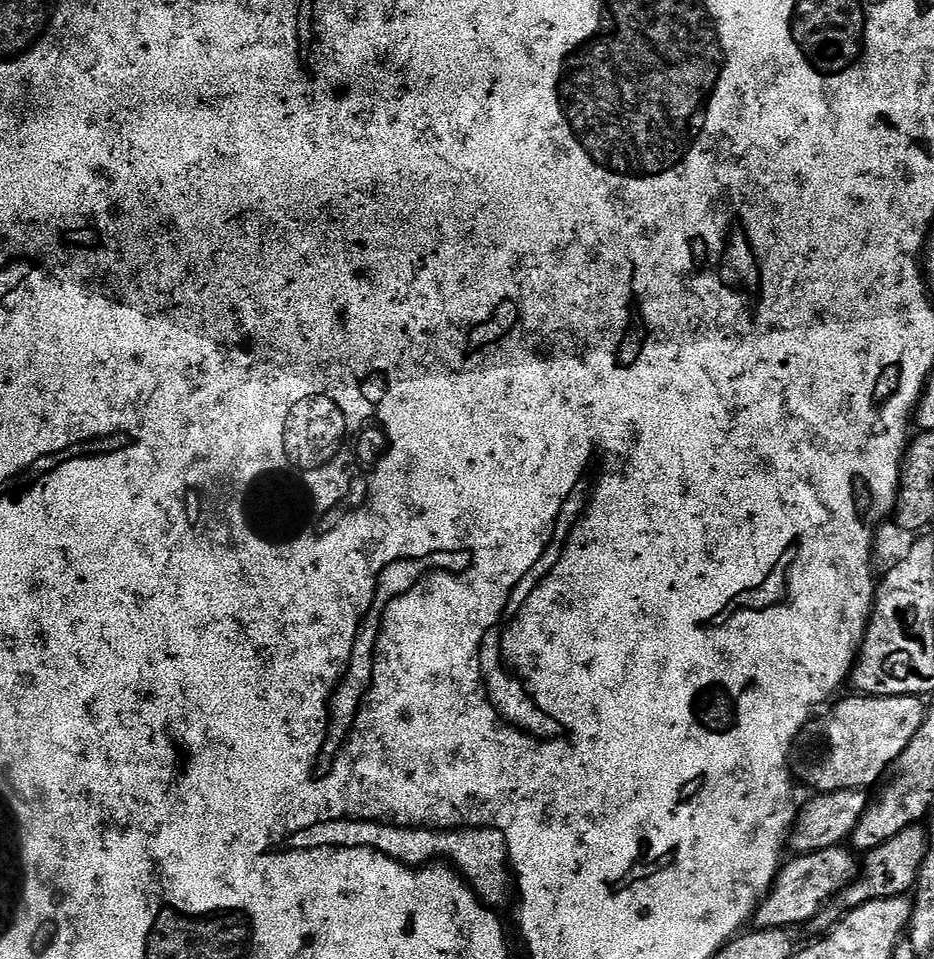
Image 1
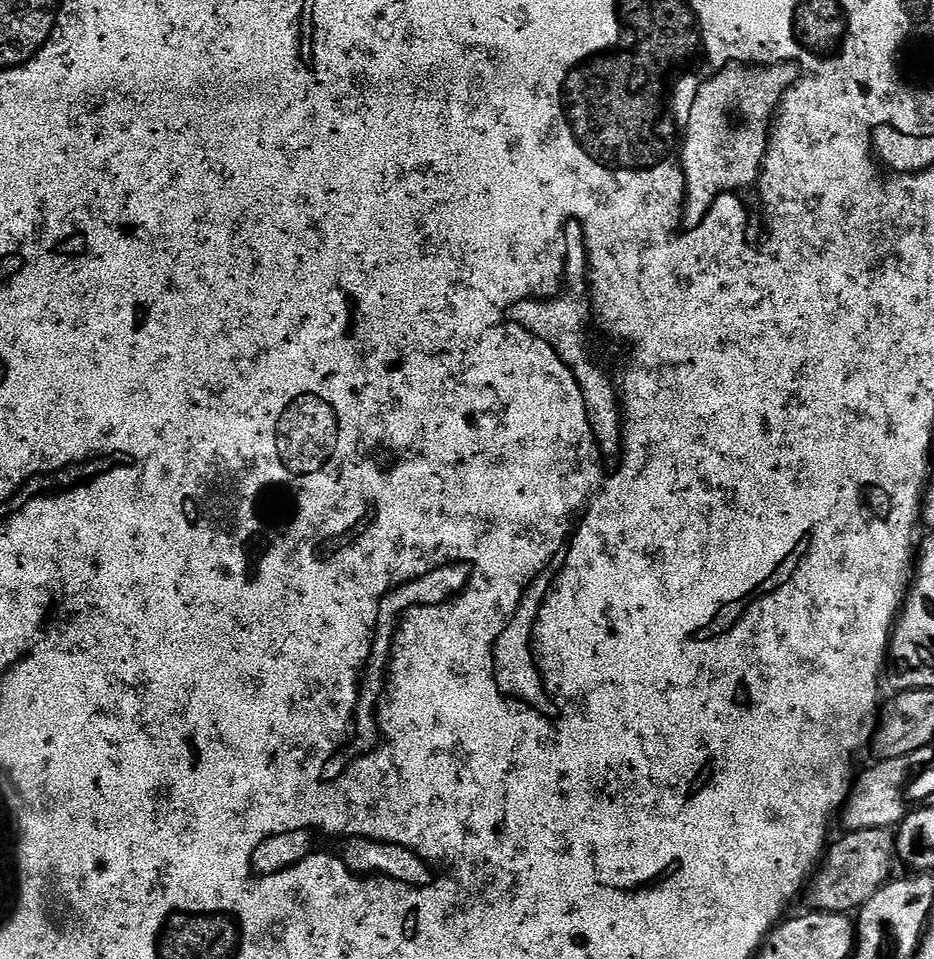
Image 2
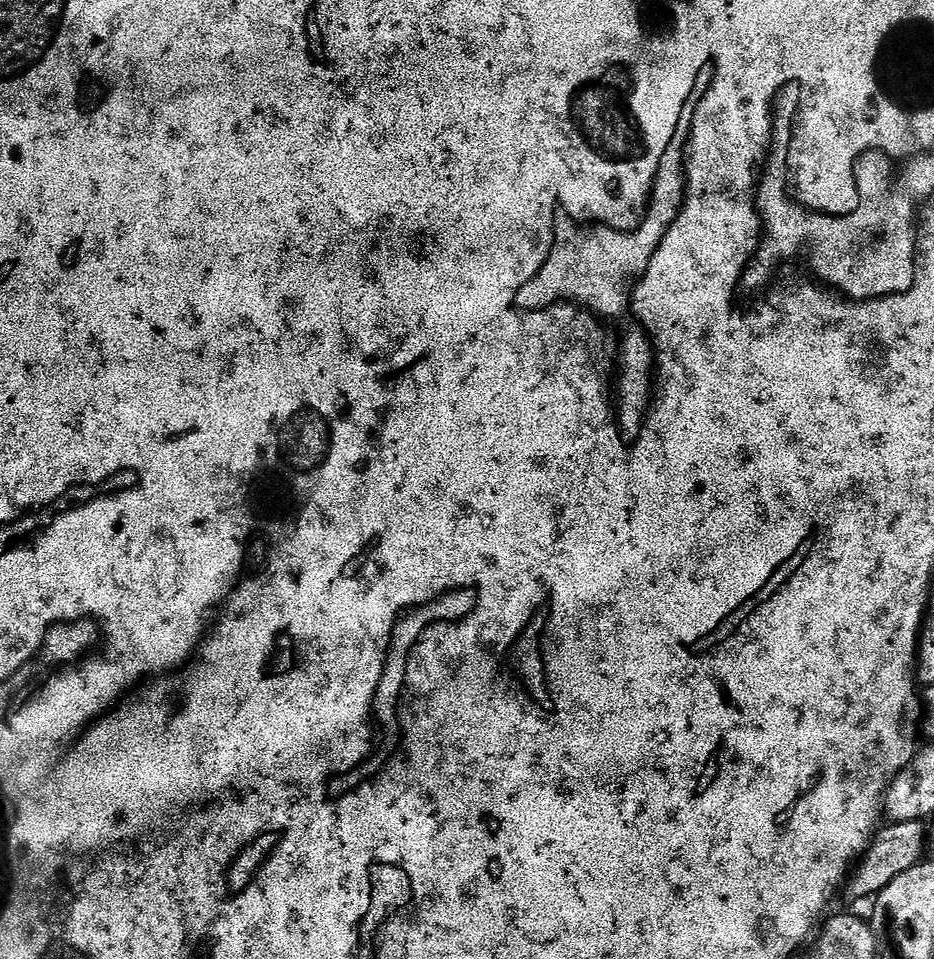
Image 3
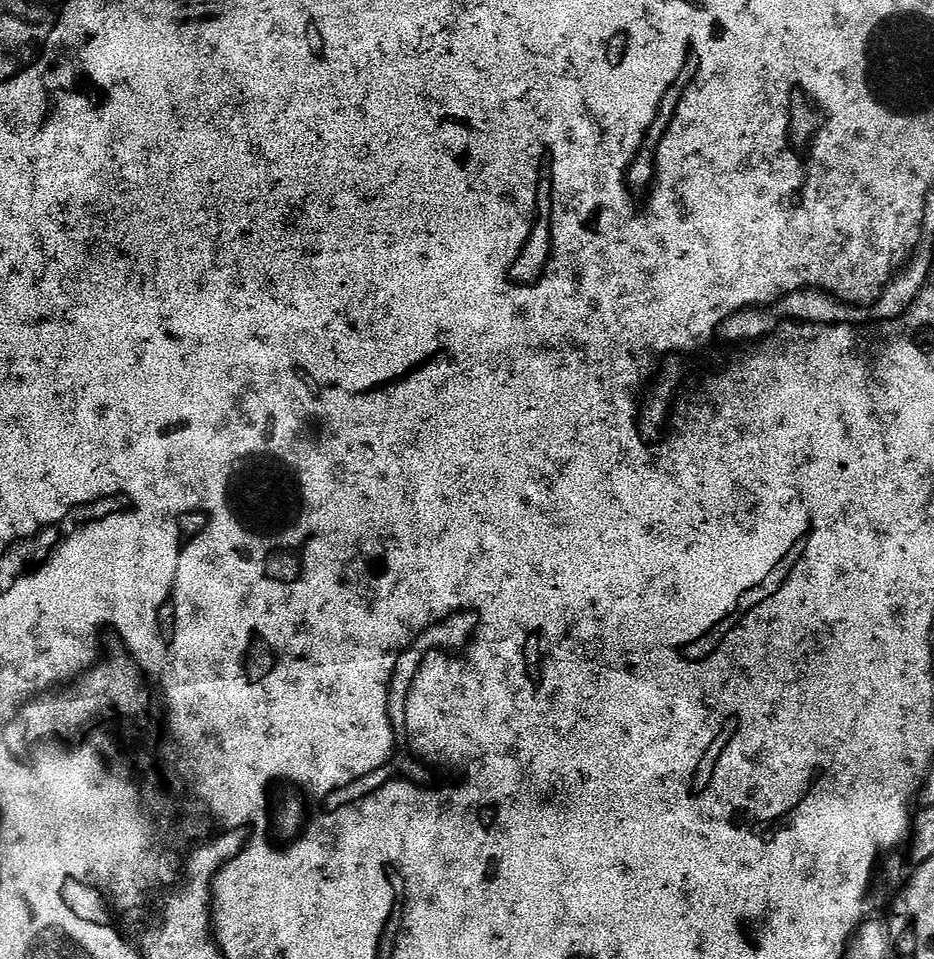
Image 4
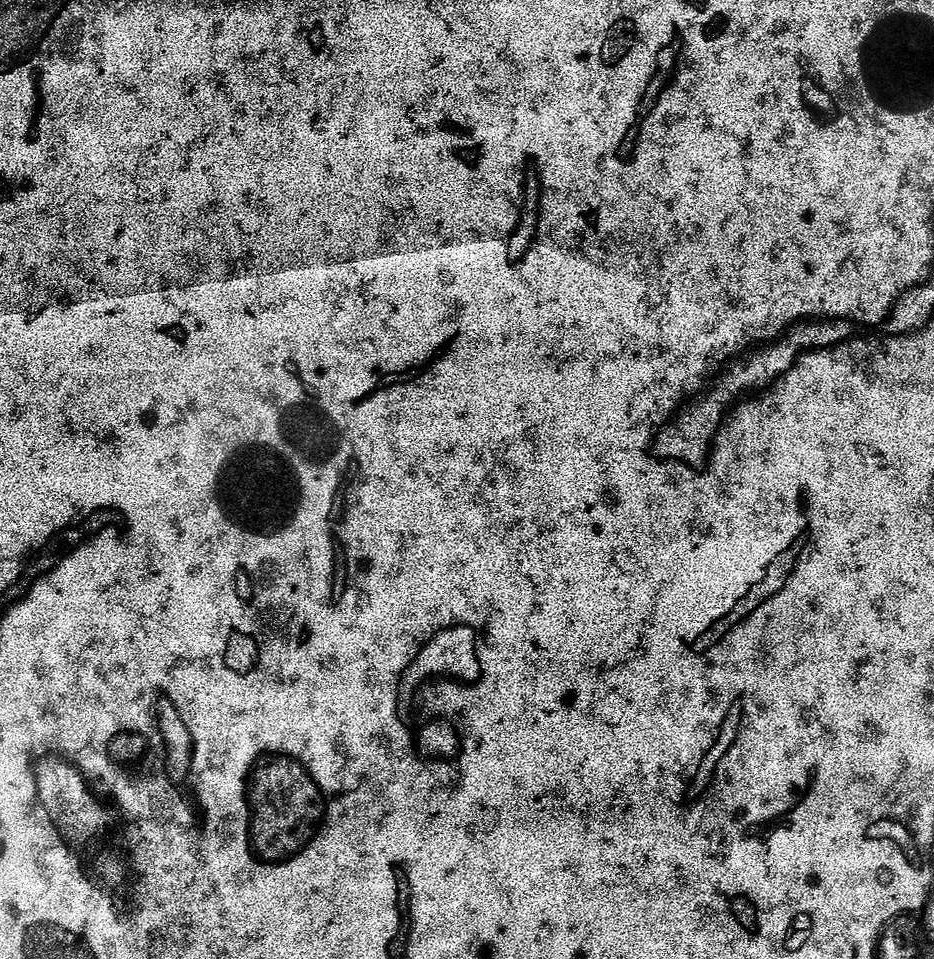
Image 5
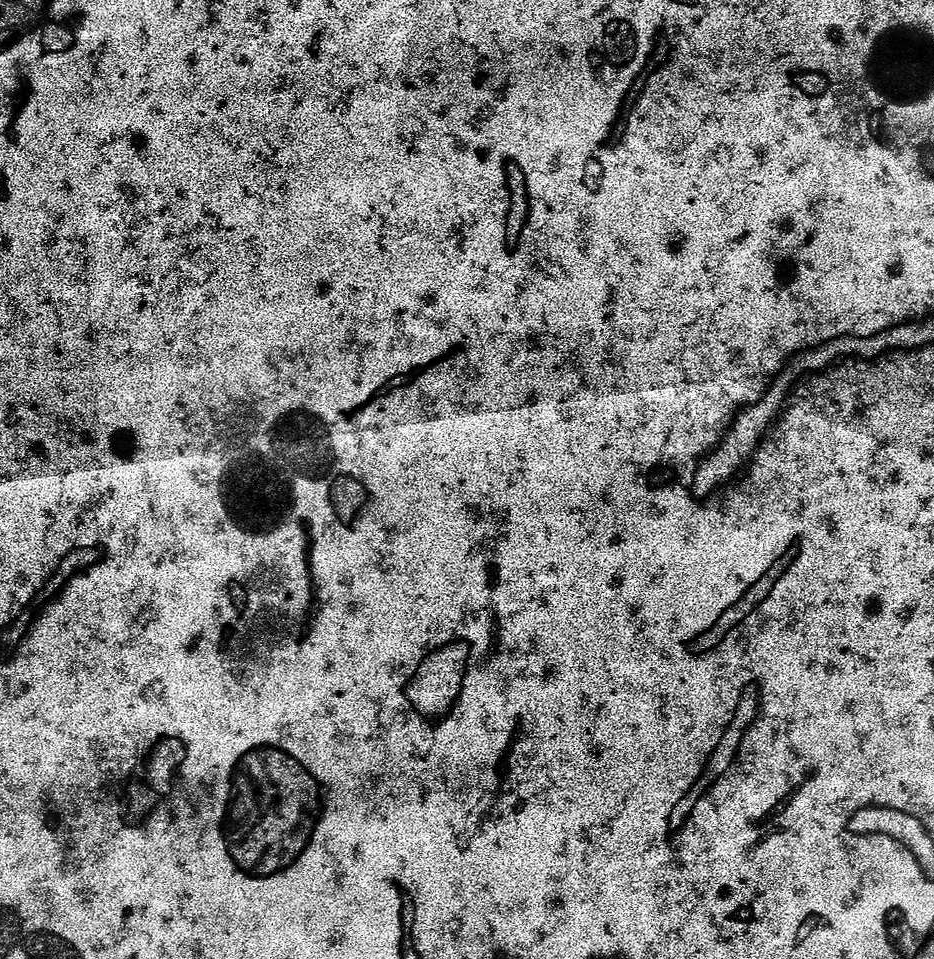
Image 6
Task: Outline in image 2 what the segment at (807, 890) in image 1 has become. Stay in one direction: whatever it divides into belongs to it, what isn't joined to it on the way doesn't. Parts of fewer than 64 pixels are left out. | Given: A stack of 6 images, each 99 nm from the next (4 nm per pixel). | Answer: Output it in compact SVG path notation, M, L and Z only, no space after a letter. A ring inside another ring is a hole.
M875 828L874 830L858 830L857 832L844 832L841 835L841 840L831 845L825 851L822 857L822 863L817 867L811 881L810 881L810 892L812 888L812 904L811 907L818 912L842 912L845 914L855 913L857 910L864 907L866 902L870 902L870 898L874 898L874 894L878 894L878 890L884 887L885 884L889 883L893 879L894 873L892 873L892 867L897 867L898 857L896 855L896 838L895 835L887 828Z

